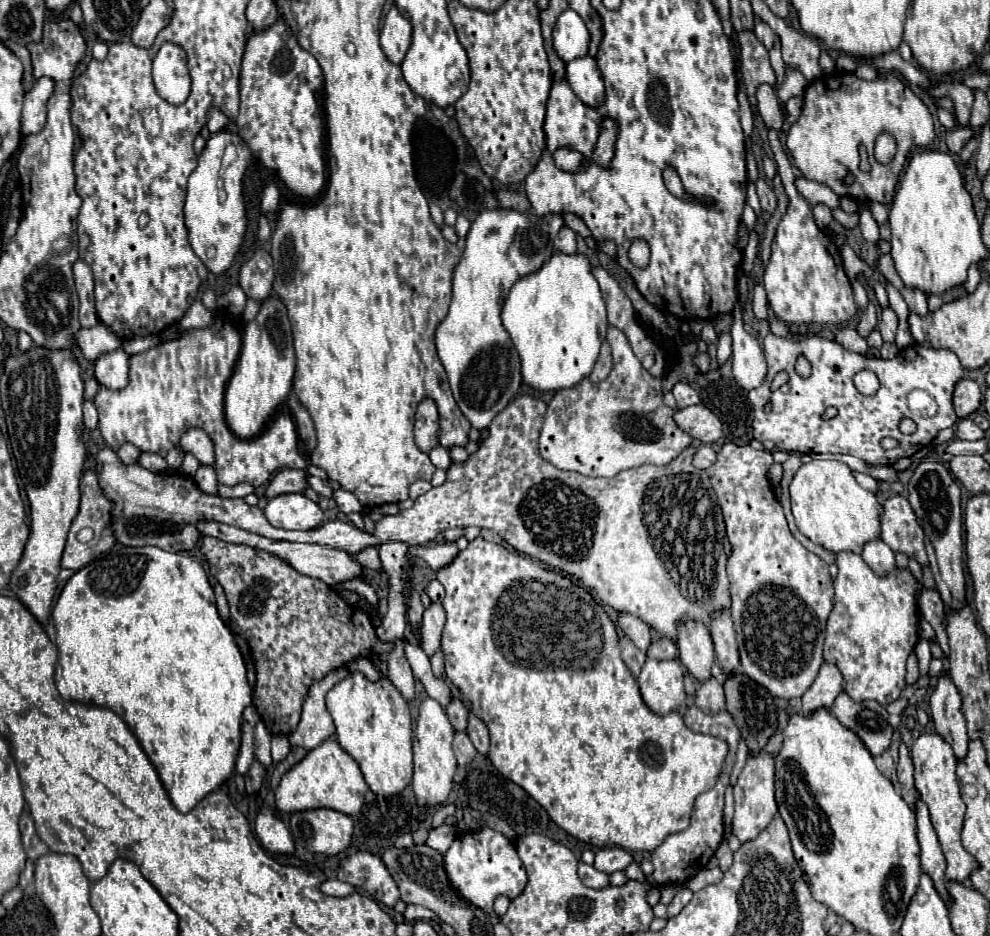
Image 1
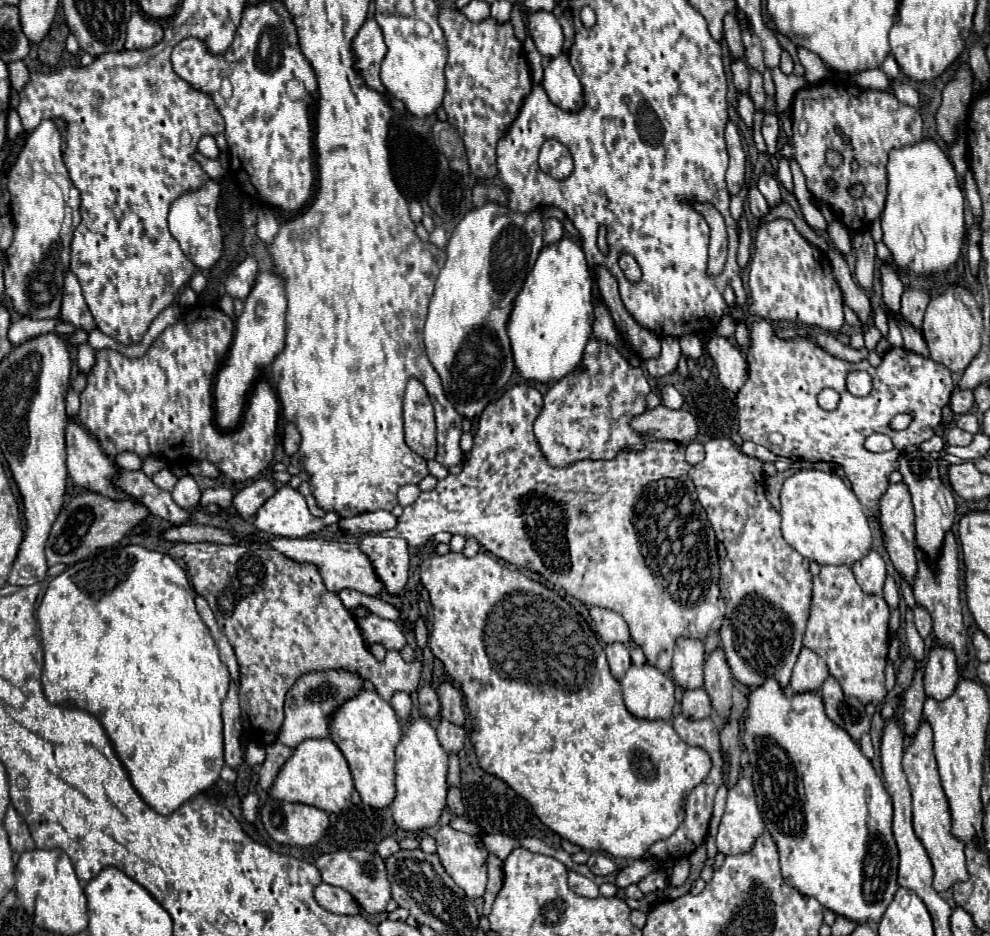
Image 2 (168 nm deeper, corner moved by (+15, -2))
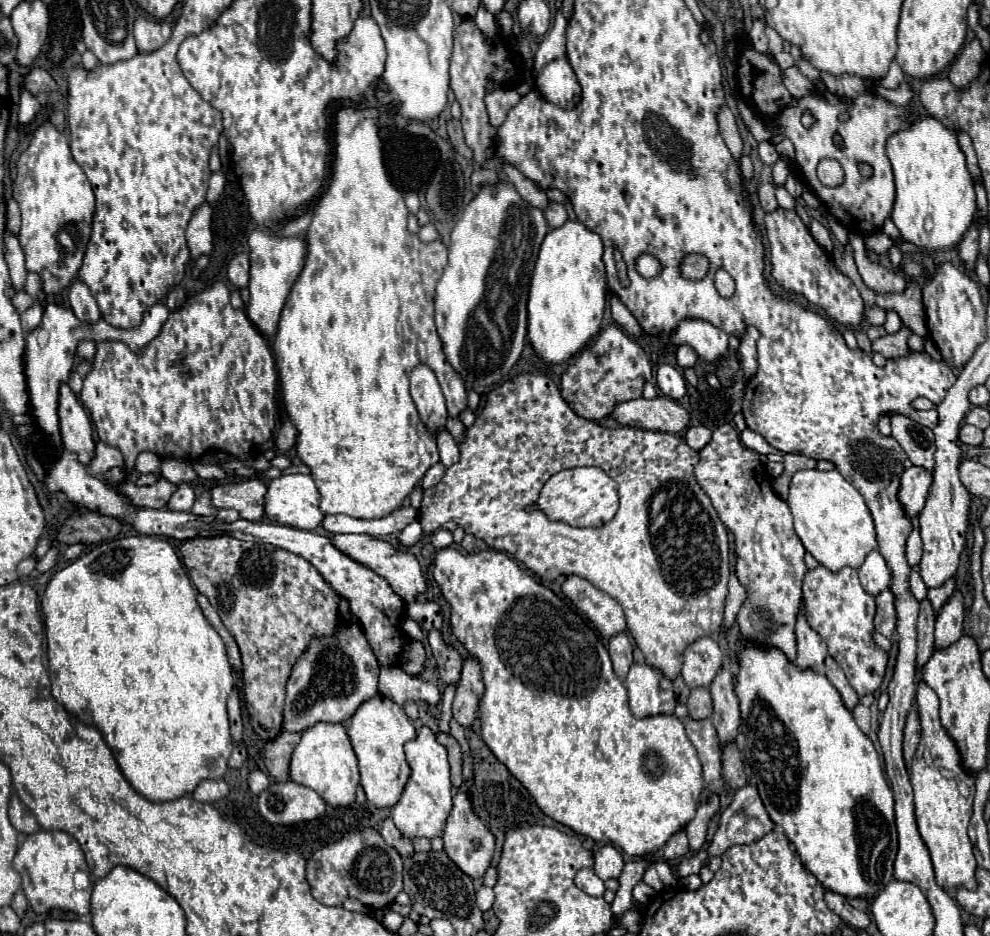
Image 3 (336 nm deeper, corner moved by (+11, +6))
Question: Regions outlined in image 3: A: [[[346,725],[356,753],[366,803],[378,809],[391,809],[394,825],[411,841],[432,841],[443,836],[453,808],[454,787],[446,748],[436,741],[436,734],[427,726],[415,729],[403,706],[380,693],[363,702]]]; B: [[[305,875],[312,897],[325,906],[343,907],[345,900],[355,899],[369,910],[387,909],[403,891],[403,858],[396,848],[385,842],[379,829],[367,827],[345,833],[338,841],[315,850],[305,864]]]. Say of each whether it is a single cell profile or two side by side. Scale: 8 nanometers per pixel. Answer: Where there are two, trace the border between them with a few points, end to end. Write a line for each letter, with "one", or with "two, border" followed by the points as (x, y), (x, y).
A: two, border (417, 729), (416, 735), (403, 746), (410, 775), (400, 797), (391, 809)
B: one

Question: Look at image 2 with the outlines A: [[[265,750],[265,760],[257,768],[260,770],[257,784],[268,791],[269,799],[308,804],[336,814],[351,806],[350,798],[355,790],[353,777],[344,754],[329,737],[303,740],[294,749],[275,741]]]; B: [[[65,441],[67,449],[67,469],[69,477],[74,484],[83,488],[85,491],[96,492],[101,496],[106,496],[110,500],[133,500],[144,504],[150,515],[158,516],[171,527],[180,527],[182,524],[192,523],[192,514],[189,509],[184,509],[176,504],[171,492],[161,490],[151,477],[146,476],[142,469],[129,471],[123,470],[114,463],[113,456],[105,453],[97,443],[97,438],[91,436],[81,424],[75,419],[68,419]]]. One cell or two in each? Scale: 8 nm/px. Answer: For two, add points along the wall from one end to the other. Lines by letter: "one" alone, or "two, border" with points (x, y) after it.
A: two, border (293, 749), (273, 778), (268, 791)
B: two, border (121, 469), (114, 482), (133, 498)

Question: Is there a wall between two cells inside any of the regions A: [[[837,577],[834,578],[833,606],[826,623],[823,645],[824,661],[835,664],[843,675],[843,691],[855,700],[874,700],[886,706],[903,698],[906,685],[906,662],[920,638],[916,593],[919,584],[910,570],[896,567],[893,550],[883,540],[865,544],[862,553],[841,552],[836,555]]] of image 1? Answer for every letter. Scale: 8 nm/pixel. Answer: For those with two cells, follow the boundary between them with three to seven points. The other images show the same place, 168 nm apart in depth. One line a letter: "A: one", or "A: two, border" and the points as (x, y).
A: two, border (861, 554), (862, 559), (879, 575), (887, 574), (896, 568)

